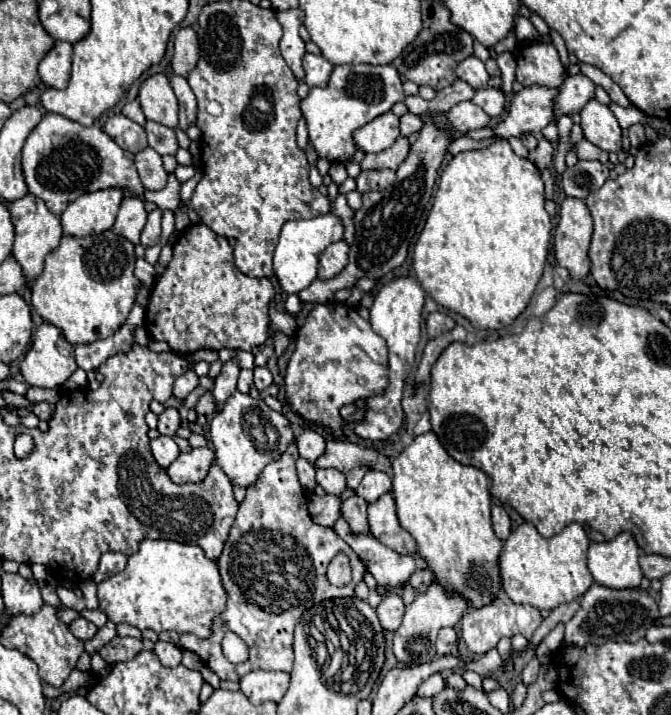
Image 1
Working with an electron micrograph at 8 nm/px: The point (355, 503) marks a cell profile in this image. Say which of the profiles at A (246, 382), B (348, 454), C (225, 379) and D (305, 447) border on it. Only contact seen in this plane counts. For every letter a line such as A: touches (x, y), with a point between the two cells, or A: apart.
A: apart
B: apart
C: apart
D: apart

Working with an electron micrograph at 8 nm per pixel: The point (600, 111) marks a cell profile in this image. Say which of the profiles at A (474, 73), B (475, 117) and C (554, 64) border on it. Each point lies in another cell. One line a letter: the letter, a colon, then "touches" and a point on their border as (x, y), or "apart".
A: apart
B: apart
C: apart

